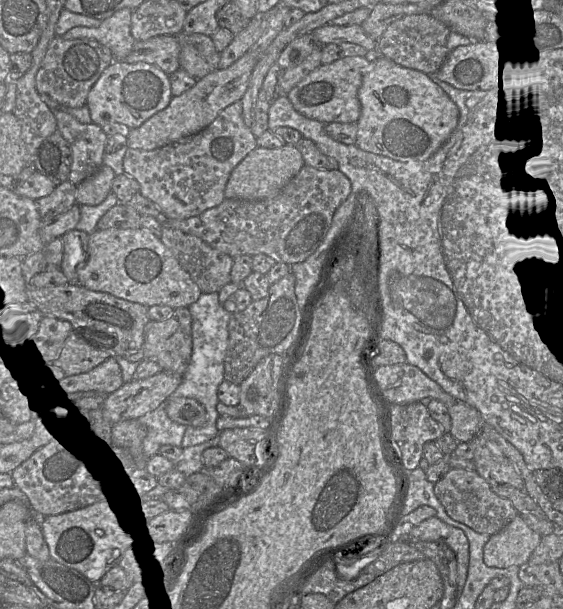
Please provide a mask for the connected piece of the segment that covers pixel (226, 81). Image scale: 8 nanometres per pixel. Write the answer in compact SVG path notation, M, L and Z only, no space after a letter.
M247 51L227 69L217 69L197 79L191 89L179 96L172 96L166 108L155 113L141 126L131 129L126 137L126 146L131 149L154 150L201 132L216 119L223 109L236 101L241 101L259 58Z

